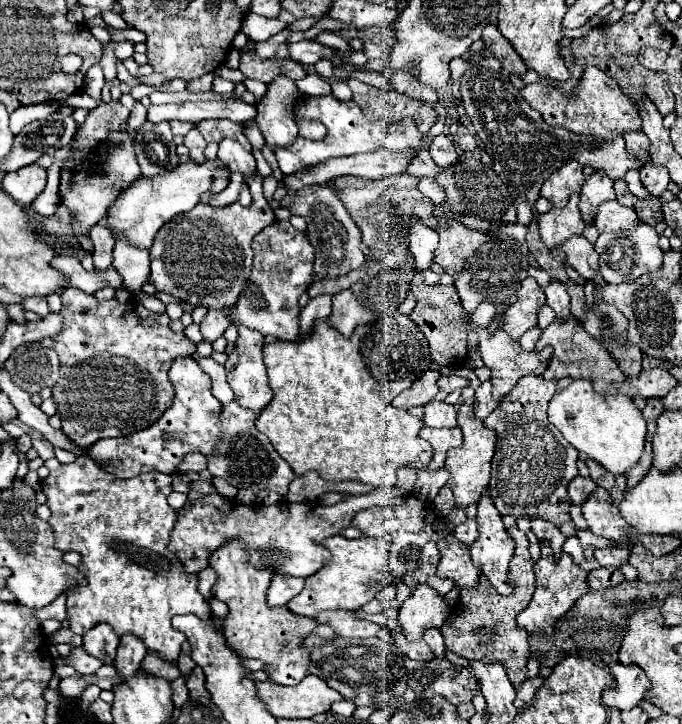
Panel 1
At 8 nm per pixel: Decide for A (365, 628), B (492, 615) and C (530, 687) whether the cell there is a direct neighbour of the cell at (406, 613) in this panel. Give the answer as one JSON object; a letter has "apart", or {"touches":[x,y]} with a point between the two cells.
{"A":"apart","B":{"touches":[446,618]},"C":"apart"}

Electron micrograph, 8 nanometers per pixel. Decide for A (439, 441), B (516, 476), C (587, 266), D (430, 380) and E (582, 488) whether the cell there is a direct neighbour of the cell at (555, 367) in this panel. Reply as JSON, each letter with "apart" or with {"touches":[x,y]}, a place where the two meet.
{"A":"apart","B":{"touches":[549,379]},"C":"apart","D":"apart","E":"apart"}

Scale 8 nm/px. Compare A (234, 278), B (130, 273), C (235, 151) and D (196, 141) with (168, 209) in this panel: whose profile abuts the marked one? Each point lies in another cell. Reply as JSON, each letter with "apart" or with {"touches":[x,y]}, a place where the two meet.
{"A":{"touches":[168,221]},"B":{"touches":[129,241]},"C":{"touches":[224,163]},"D":{"touches":[197,161]}}

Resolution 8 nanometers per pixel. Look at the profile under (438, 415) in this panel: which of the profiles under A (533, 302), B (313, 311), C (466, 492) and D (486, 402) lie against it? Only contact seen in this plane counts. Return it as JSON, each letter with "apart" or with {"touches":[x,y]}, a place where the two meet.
{"A":"apart","B":"apart","C":{"touches":[456,419]},"D":"apart"}

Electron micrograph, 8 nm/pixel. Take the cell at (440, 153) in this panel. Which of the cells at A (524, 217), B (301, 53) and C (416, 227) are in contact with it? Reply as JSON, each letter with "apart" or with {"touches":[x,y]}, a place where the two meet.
{"A":"apart","B":"apart","C":"apart"}

